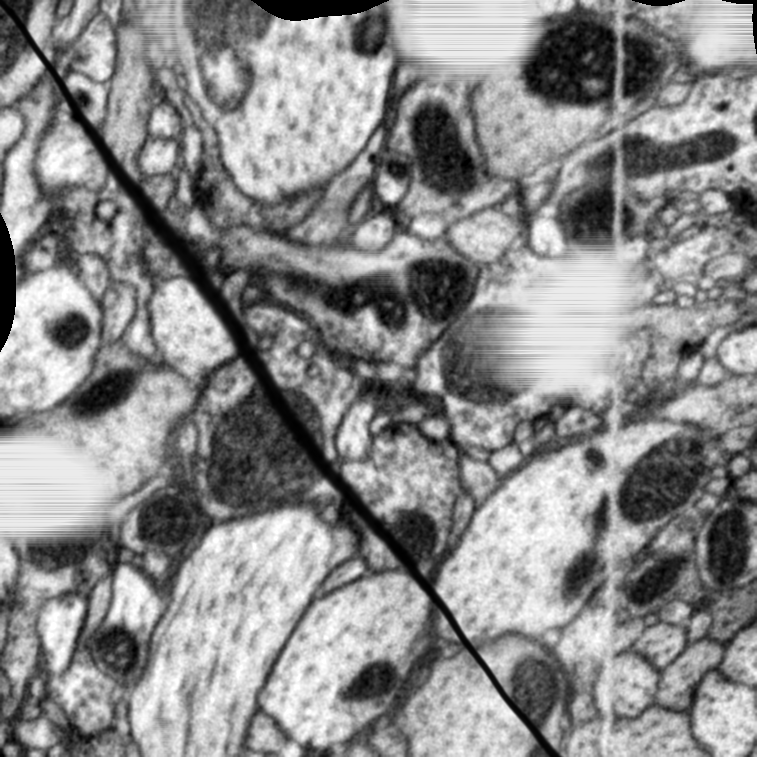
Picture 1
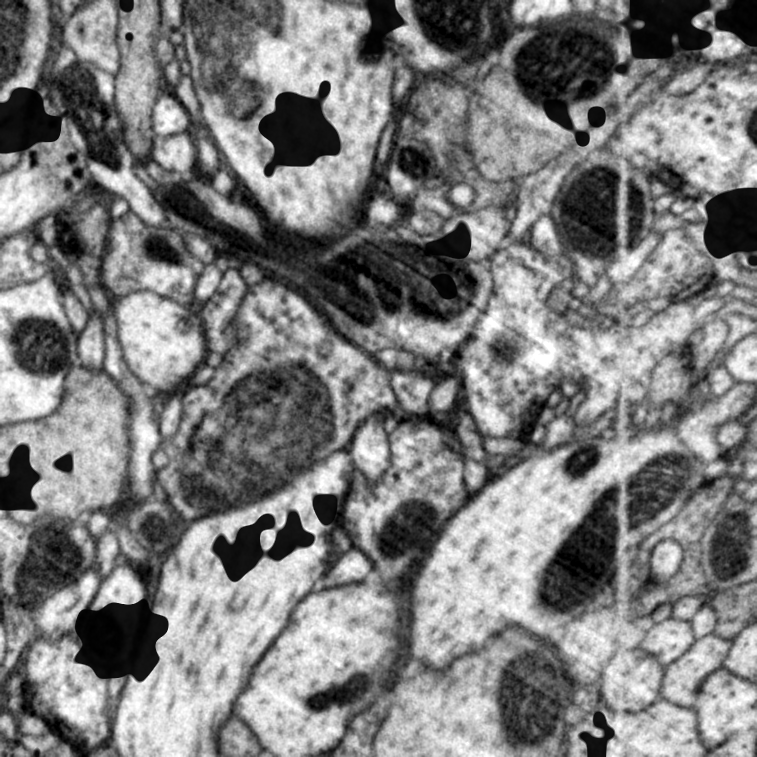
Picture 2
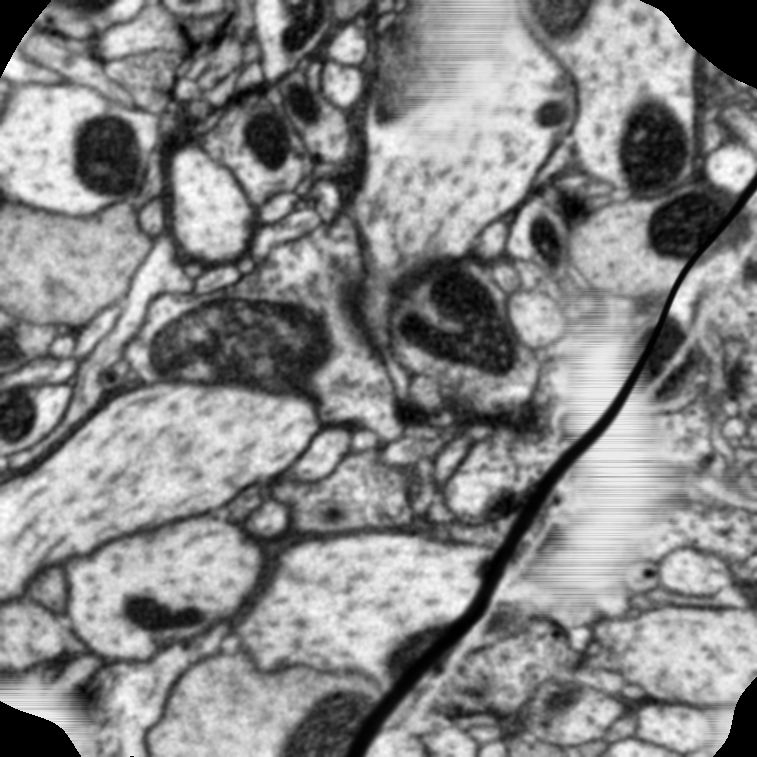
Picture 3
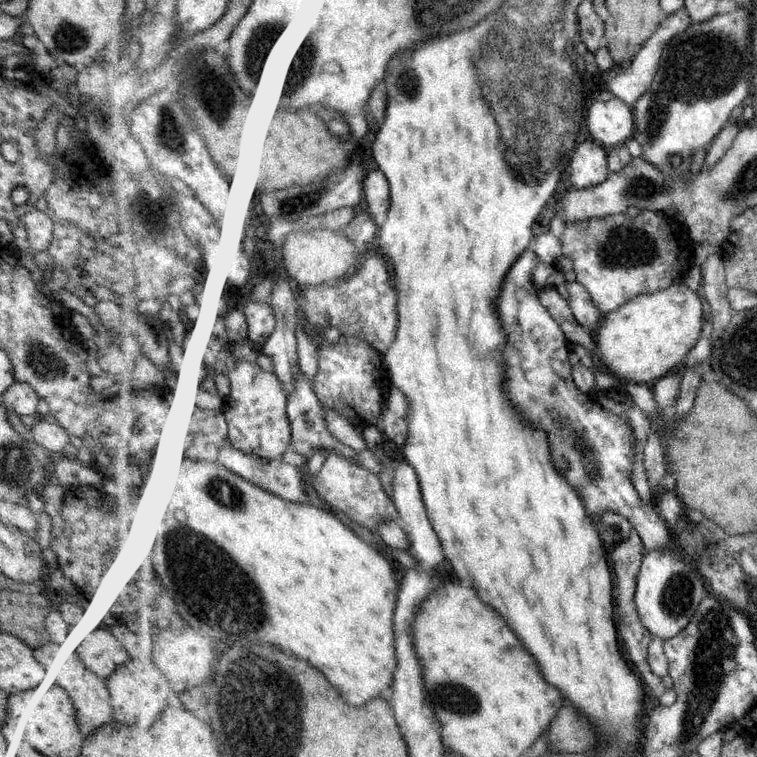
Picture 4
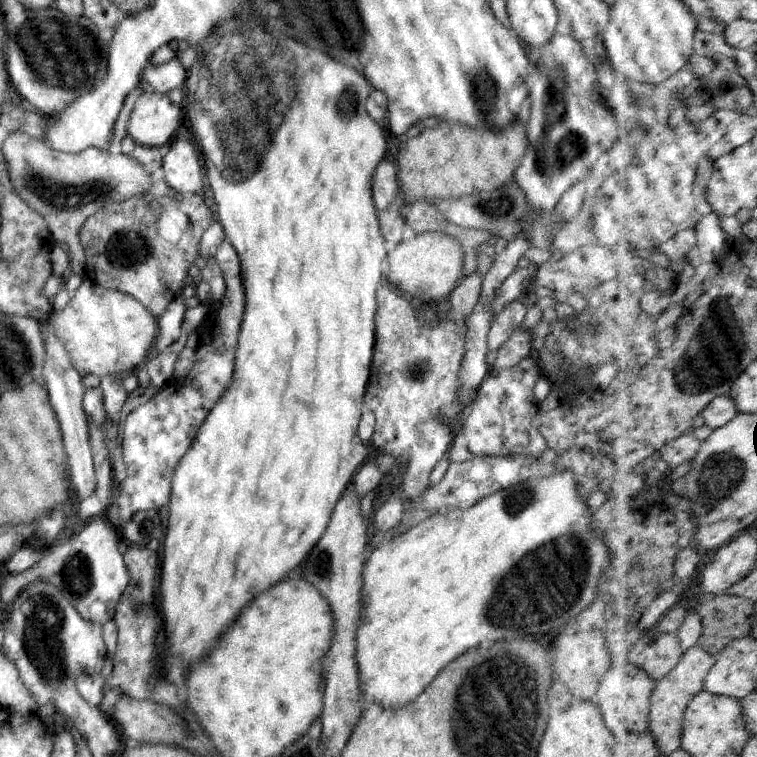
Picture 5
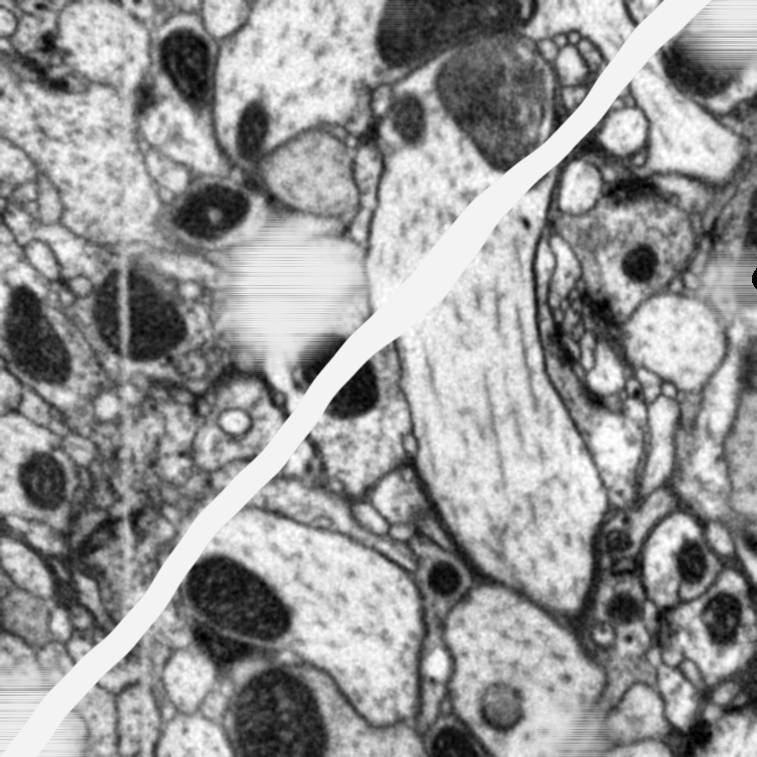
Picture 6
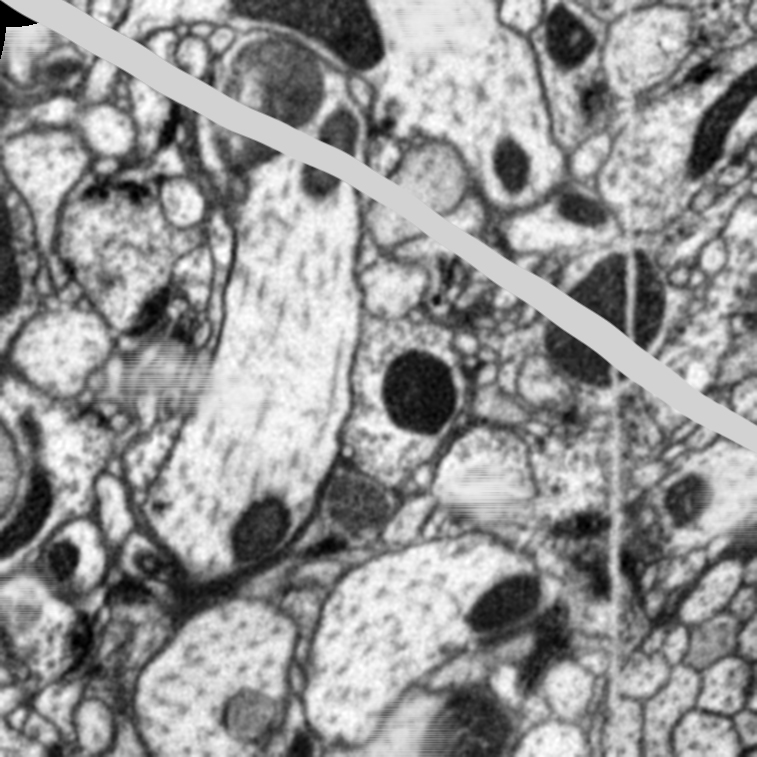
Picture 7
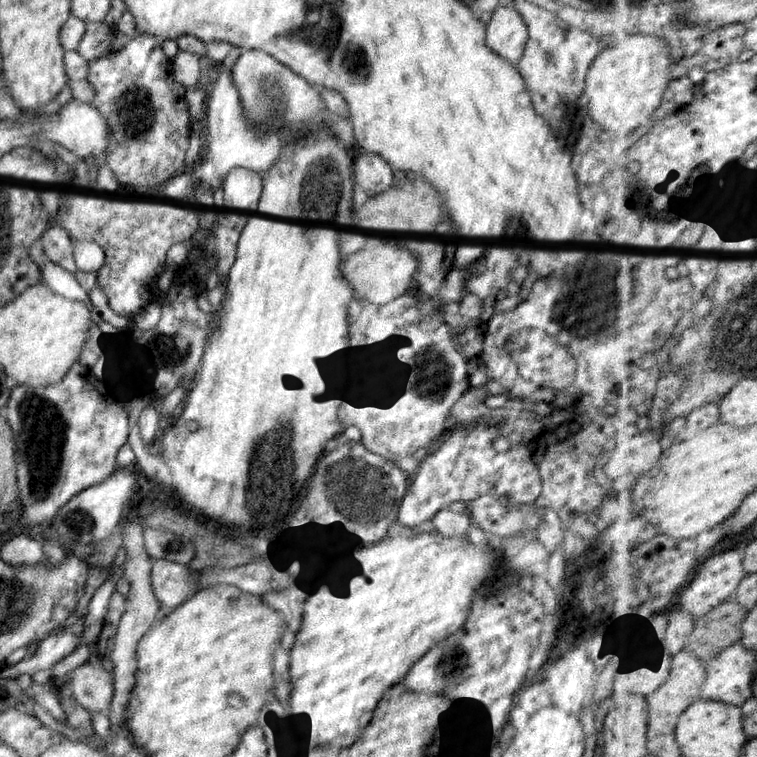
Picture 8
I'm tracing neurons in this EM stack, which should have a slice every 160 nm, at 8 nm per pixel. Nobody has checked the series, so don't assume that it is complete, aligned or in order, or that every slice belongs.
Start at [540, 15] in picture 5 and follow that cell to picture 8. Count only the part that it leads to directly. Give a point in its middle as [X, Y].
[506, 35]

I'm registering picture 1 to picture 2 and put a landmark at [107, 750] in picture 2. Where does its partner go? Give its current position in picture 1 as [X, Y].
[112, 746]

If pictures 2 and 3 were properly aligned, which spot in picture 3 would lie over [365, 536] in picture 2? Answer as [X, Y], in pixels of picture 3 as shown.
[286, 506]

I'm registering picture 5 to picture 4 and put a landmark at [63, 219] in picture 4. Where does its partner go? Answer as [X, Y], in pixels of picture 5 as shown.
[681, 224]

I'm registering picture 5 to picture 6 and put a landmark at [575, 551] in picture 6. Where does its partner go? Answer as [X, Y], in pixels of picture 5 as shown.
[189, 544]

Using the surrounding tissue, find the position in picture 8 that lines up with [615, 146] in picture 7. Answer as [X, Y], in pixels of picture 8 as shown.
[606, 174]

